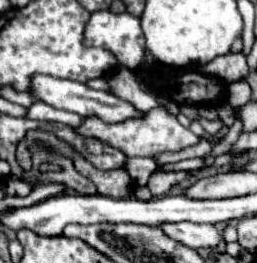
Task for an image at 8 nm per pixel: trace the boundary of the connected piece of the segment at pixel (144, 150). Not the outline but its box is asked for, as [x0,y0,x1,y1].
[77,106,199,158]

